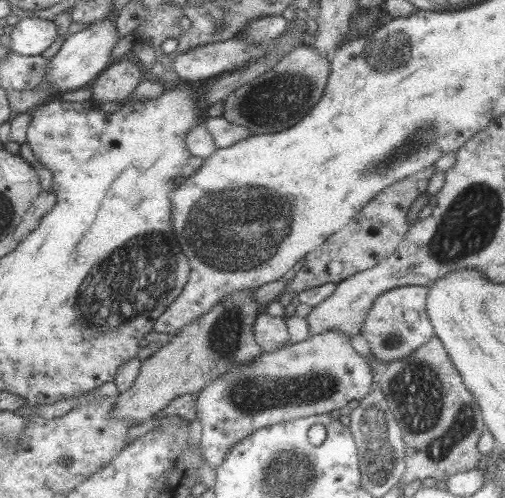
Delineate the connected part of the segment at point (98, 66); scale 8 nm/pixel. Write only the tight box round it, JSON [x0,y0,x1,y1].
[48,17,117,94]

